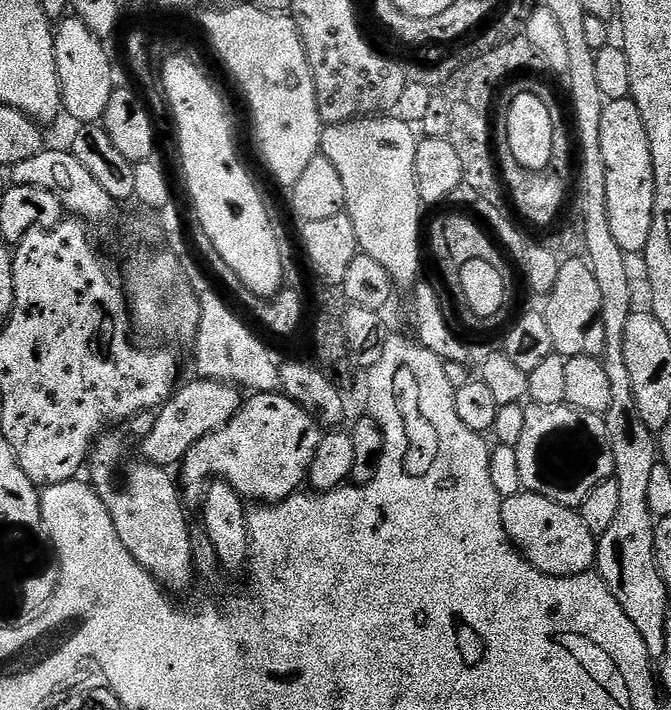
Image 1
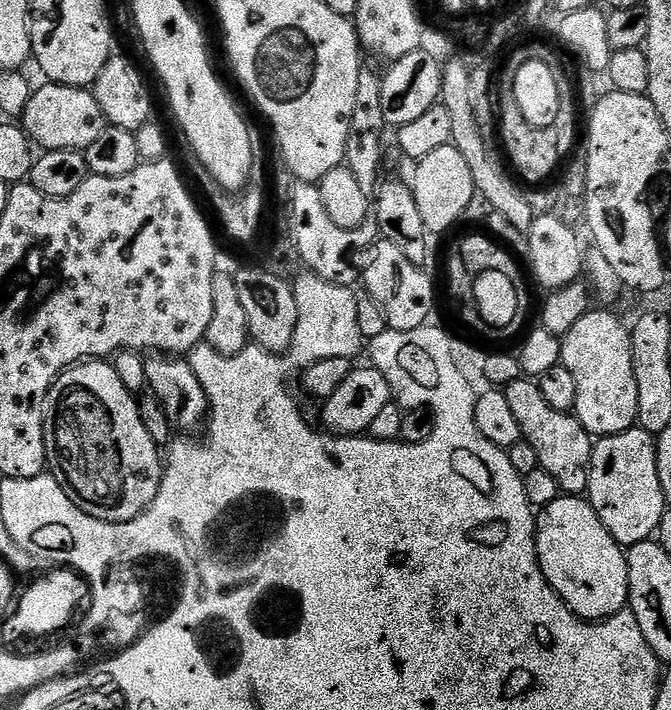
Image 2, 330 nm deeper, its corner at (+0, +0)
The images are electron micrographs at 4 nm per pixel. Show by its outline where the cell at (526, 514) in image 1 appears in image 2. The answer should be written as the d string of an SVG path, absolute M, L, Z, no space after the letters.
M562 494L545 508L539 509L536 518L536 553L546 582L576 616L595 622L625 611L630 586L628 557L610 530L602 526L602 518L598 518L587 499L576 494Z

